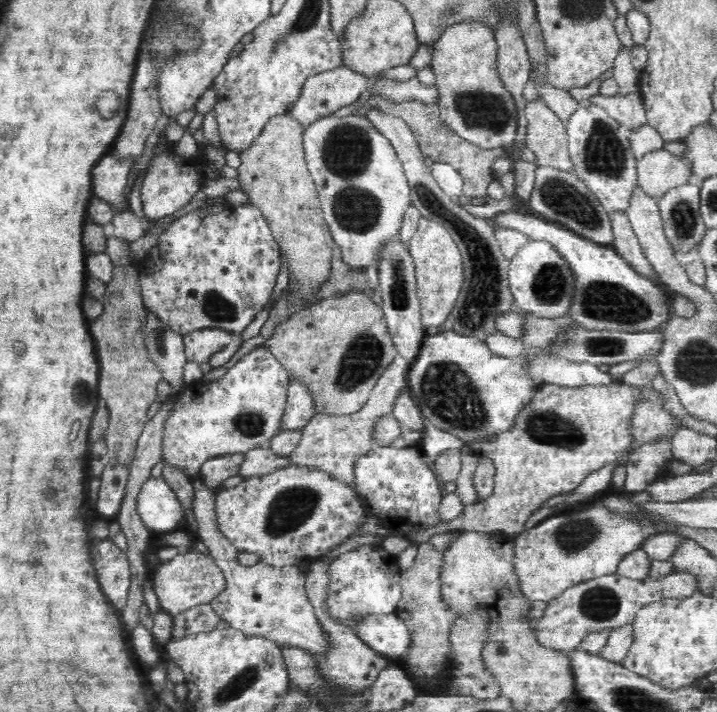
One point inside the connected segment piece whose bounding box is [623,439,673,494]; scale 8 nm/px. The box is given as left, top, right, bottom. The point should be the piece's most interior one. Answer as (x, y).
(643, 464)

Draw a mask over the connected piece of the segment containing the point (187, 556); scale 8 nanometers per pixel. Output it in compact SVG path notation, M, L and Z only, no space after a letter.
M198 550L179 552L166 564L158 564L158 568L151 573L153 590L159 600L161 610L176 616L188 608L198 604L209 604L216 596L224 592L227 586L222 569L216 564L212 555L204 555Z

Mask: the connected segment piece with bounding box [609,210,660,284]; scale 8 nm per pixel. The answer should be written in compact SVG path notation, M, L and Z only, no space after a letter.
M616 210L616 212L612 212L612 216L609 216L609 218L611 218L611 225L613 226L614 244L611 244L611 246L640 275L644 275L658 284L660 280L657 278L657 274L655 274L655 270L649 263L649 260L645 257L627 214L621 210Z

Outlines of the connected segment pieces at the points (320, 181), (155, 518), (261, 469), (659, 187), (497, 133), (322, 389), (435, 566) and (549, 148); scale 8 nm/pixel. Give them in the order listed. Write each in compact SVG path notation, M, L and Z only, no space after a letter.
M357 114L348 115L344 117L326 116L316 120L312 124L304 127L303 132L303 149L305 152L305 161L308 167L308 171L312 181L314 181L318 198L320 199L323 218L327 222L329 229L331 230L331 236L336 243L336 255L339 256L346 265L350 265L352 269L364 269L369 267L376 261L378 261L378 252L381 249L382 244L387 243L390 239L398 236L400 227L402 226L402 220L406 214L407 208L410 208L411 204L411 188L406 172L402 166L401 160L395 151L395 148L391 145L391 142L367 119L366 116L358 116Z
M151 476L142 484L137 496L137 511L152 531L168 533L185 527L184 510L164 476Z
M266 445L246 453L239 468L239 475L247 479L251 476L267 475L291 465L290 457L278 456Z
M658 149L648 152L637 162L637 174L639 187L648 196L657 199L672 190L672 188L688 184L689 178L693 175L693 168L690 165L690 161L672 155L666 149Z
M482 20L462 21L453 25L444 30L440 40L432 46L430 67L435 74L435 85L439 92L439 118L458 136L475 146L484 149L508 148L517 136L518 108L514 103L514 96L510 95L498 73L498 45L494 29L489 24L482 23Z
M356 289L345 295L334 295L312 302L306 308L293 313L275 328L272 336L265 340L264 346L289 370L293 378L309 386L317 414L336 416L350 415L362 409L379 378L398 354L396 345L388 334L381 304L374 303L364 291Z
M427 542L418 544L418 556L414 564L406 570L400 572L400 586L402 589L402 598L395 608L395 614L406 623L409 630L411 643L409 644L408 656L404 658L406 672L416 684L420 684L426 690L438 690L444 688L446 676L450 666L450 632L457 622L458 614L453 608L449 608L446 600L442 600L440 592L441 569L445 566L445 560L442 560L442 553L433 548Z
M542 98L527 102L524 112L528 121L525 141L535 154L537 166L548 166L572 173L574 168L567 150L565 122Z

